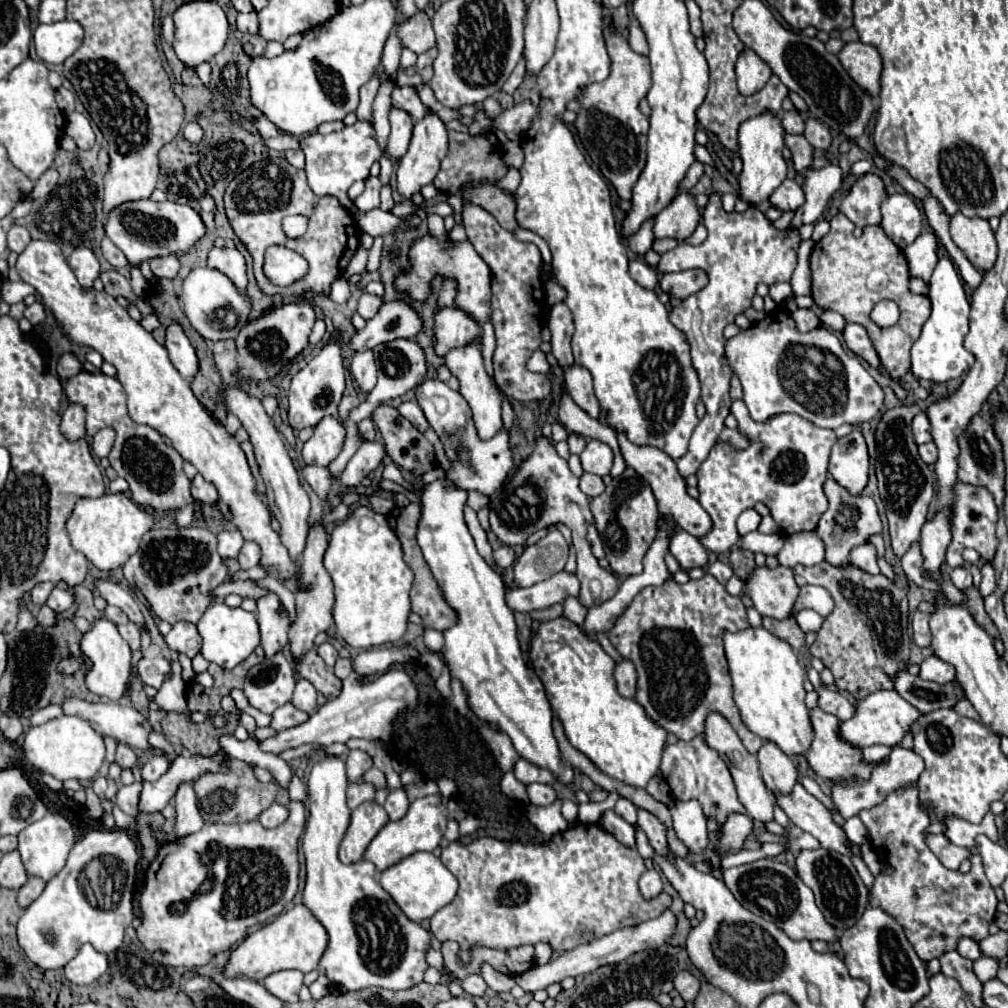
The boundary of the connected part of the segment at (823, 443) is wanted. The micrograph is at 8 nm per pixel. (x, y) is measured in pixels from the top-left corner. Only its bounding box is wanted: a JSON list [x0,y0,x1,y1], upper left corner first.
[696,401,838,553]

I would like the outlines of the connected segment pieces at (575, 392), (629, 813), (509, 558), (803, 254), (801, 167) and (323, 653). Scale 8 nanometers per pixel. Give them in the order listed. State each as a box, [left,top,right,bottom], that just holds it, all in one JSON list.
[[564,363,600,419],[614,797,636,825],[494,545,516,569],[790,241,814,295],[786,135,814,175],[316,643,338,667]]

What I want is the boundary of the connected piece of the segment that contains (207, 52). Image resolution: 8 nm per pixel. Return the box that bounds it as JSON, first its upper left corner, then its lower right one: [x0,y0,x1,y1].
[174,1,228,69]

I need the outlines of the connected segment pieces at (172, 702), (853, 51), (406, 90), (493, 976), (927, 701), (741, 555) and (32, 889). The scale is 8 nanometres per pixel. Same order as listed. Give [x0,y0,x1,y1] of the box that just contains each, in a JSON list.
[[148,661,186,711],[838,41,882,97],[392,85,426,119],[480,963,516,991],[894,671,964,713],[730,547,756,581],[18,877,46,909]]

